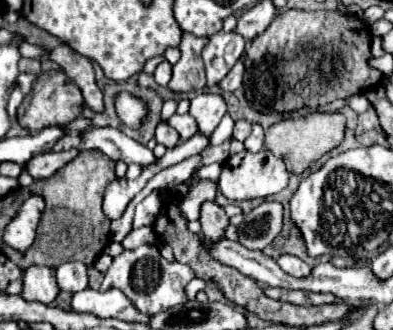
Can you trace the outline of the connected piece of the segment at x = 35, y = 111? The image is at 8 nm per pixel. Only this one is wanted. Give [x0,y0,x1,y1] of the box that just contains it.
[17,70,83,132]

